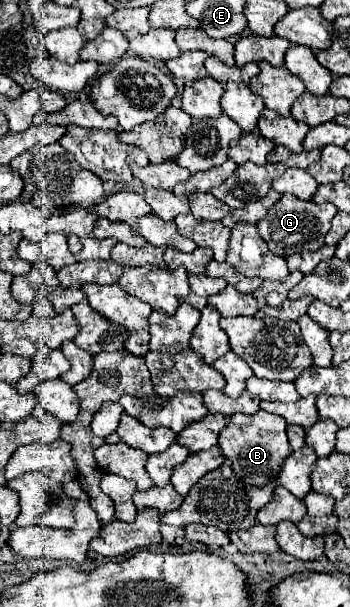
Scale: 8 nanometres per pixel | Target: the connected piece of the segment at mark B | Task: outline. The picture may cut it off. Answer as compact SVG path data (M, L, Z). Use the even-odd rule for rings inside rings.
M259 409L257 415L243 415L235 413L227 427L221 431L219 447L225 453L227 461L231 461L233 471L247 483L247 485L267 485L275 483L277 467L281 467L281 461L291 453L291 449L301 449L305 445L305 429L299 425L289 425L279 415L267 413ZM289 435L289 441L287 441ZM291 443L291 447L289 447Z

